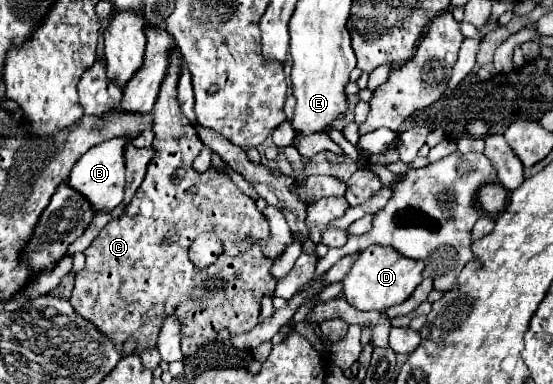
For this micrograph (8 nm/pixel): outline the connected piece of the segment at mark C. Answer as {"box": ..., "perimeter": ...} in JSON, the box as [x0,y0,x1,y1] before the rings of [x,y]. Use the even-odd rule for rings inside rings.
{"box":[70,46,276,356],"perimeter":[[[174,46],[170,50],[164,84],[160,86],[160,94],[152,110],[156,156],[148,166],[146,178],[140,184],[136,198],[132,198],[132,202],[126,206],[126,214],[118,220],[110,220],[100,230],[98,238],[86,248],[86,266],[76,274],[76,286],[70,298],[74,310],[82,318],[90,320],[108,338],[112,338],[118,352],[122,352],[122,344],[130,336],[138,340],[136,354],[146,348],[156,348],[162,318],[166,314],[174,314],[182,322],[182,352],[184,356],[192,356],[202,344],[212,342],[222,328],[228,328],[234,336],[252,330],[258,324],[260,298],[264,294],[272,296],[276,288],[276,280],[268,274],[274,262],[262,256],[260,246],[240,244],[246,238],[254,242],[268,238],[268,222],[264,214],[258,212],[254,200],[244,196],[242,190],[228,176],[216,174],[212,168],[206,174],[198,174],[192,170],[192,162],[202,150],[202,142],[194,124],[184,118],[176,102],[176,82],[180,76],[180,66],[182,58]],[[204,232],[216,234],[224,242],[224,252],[214,266],[198,270],[188,258],[188,248],[192,240]]]}

